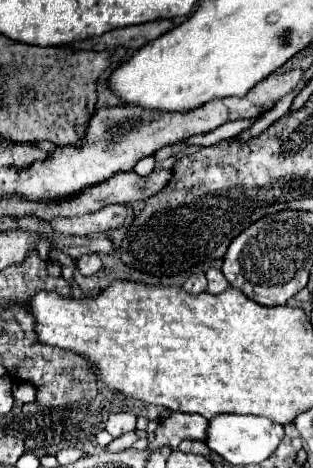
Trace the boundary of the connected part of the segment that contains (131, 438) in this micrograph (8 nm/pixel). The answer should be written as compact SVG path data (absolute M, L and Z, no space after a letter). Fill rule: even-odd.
M136 432L124 434L124 436L120 436L120 438L114 438L114 440L108 444L108 450L110 450L110 452L122 452L122 450L128 450L136 440L138 440Z

